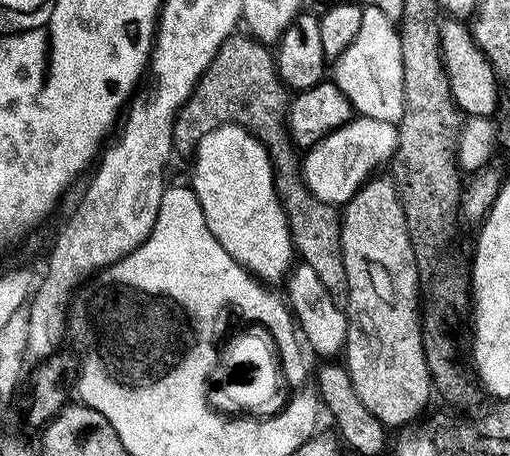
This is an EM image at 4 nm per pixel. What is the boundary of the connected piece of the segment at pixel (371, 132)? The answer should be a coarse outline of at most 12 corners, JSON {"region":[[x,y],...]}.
{"region":[[355,115],[302,156],[319,204],[344,206],[397,150],[398,124]]}

